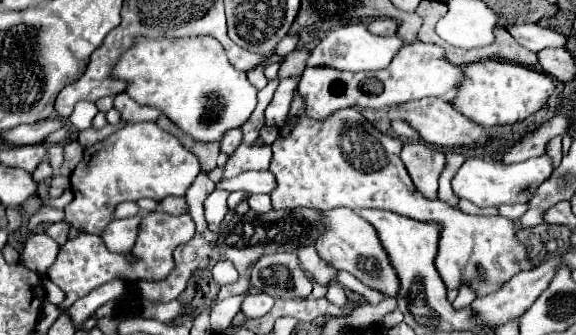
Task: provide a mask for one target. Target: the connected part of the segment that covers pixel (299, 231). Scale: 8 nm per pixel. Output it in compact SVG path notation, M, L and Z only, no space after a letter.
M199 174L193 182L193 186L187 190L185 200L189 206L189 212L197 224L197 234L183 246L179 246L175 250L175 268L173 272L159 280L159 282L151 282L151 280L139 280L133 286L135 294L141 294L145 300L151 302L169 302L173 300L173 296L179 296L185 286L187 280L193 272L193 268L197 268L197 264L203 264L207 258L215 258L215 260L229 260L233 262L233 266L239 270L241 276L245 276L245 282L241 284L227 284L221 286L221 298L229 298L235 294L241 294L247 290L247 280L251 274L251 266L255 264L255 260L263 254L273 254L273 252L285 252L285 250L295 250L297 246L303 244L315 244L315 236L319 236L319 212L311 212L307 208L297 208L291 212L279 212L279 210L271 210L265 216L255 216L255 212L247 212L245 216L235 216L233 222L229 222L225 228L221 228L219 232L211 232L207 222L205 222L205 212L203 208L203 200L207 198L215 190L216 184L210 180L207 174Z

